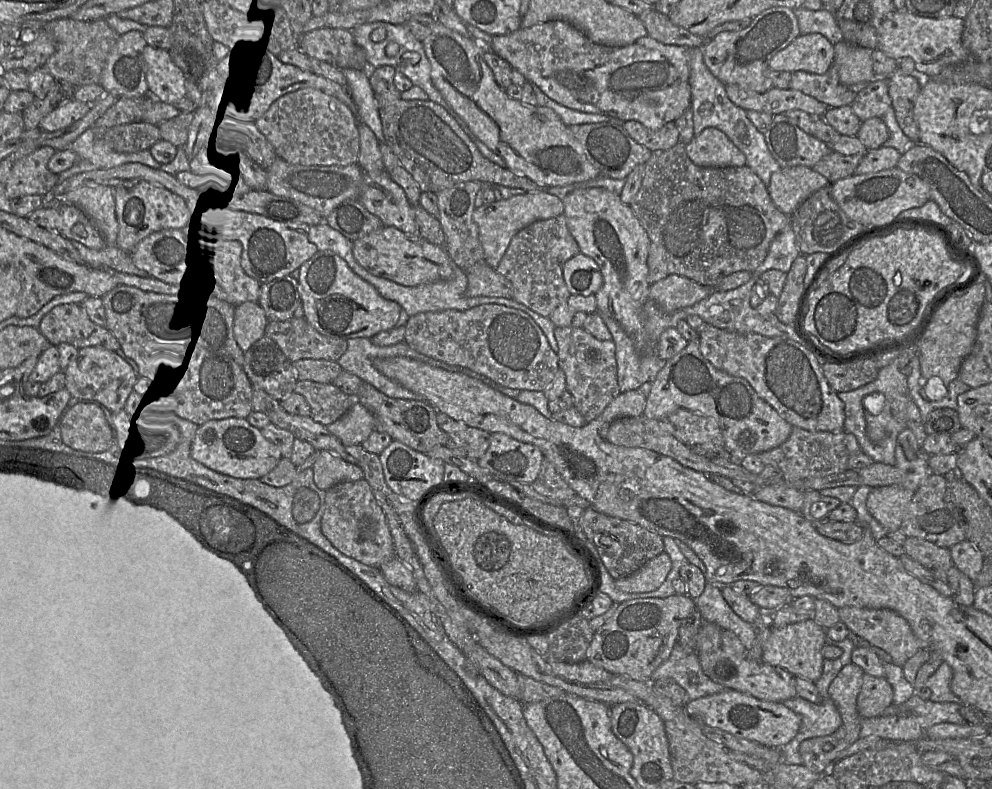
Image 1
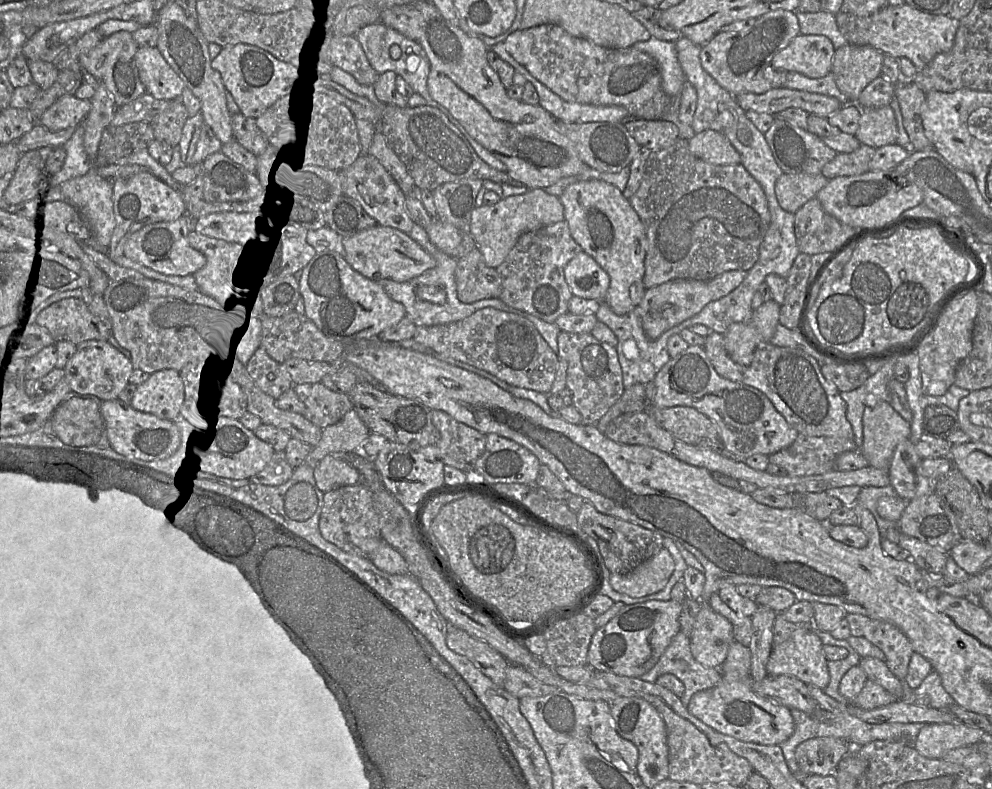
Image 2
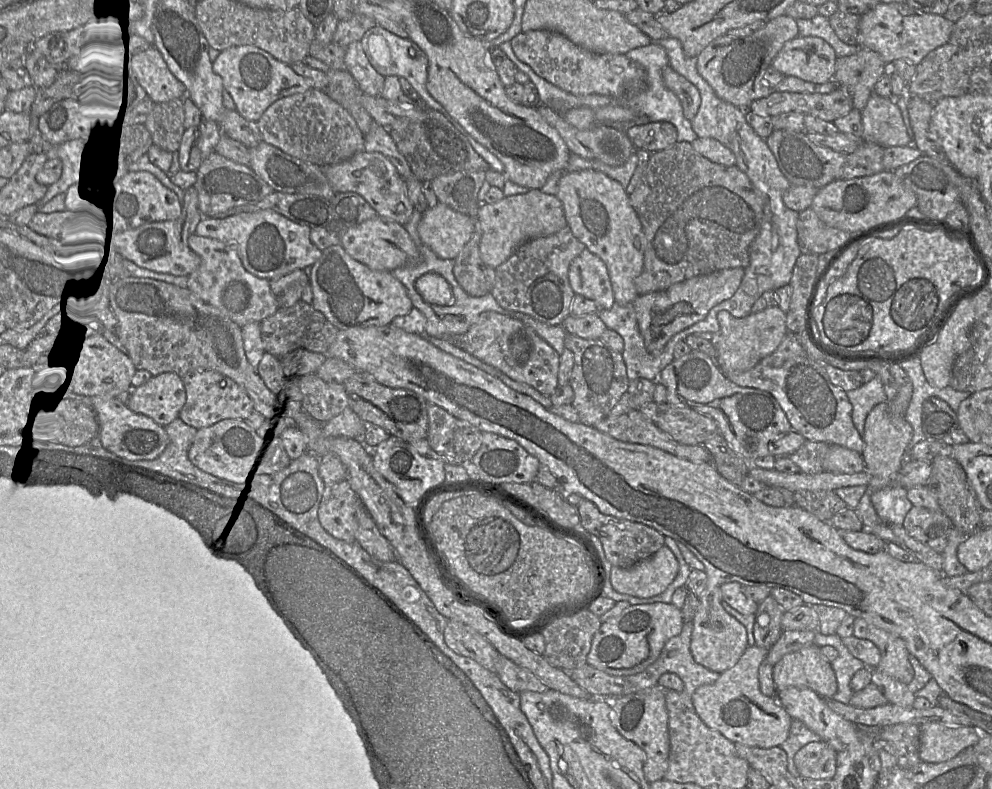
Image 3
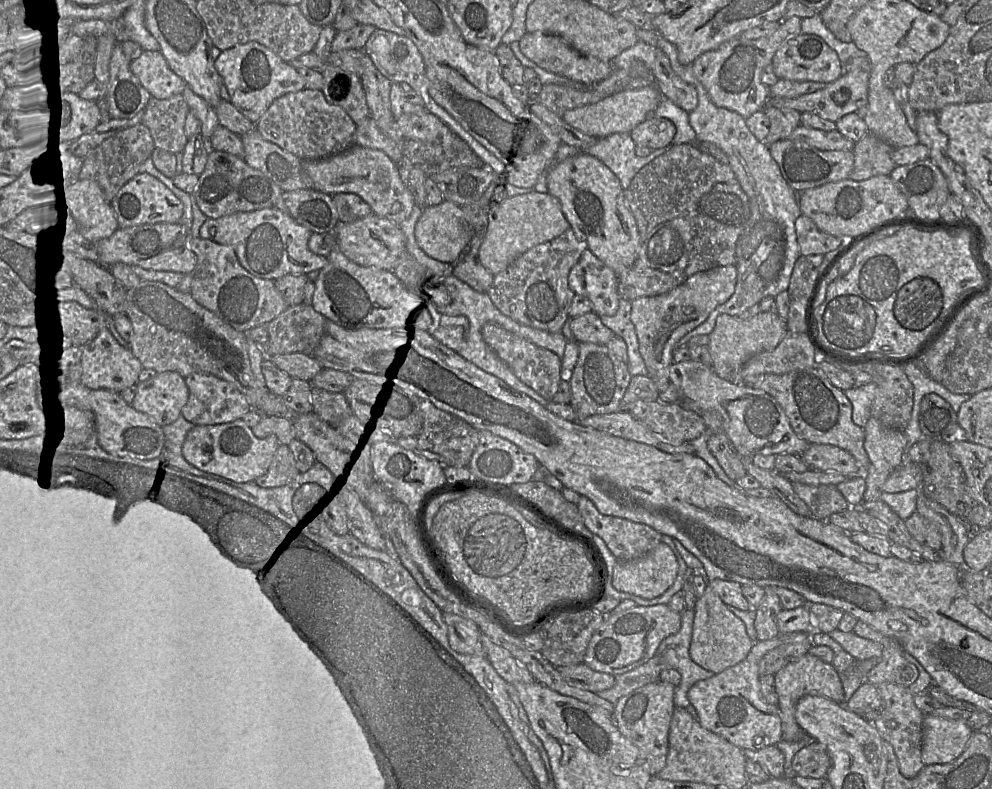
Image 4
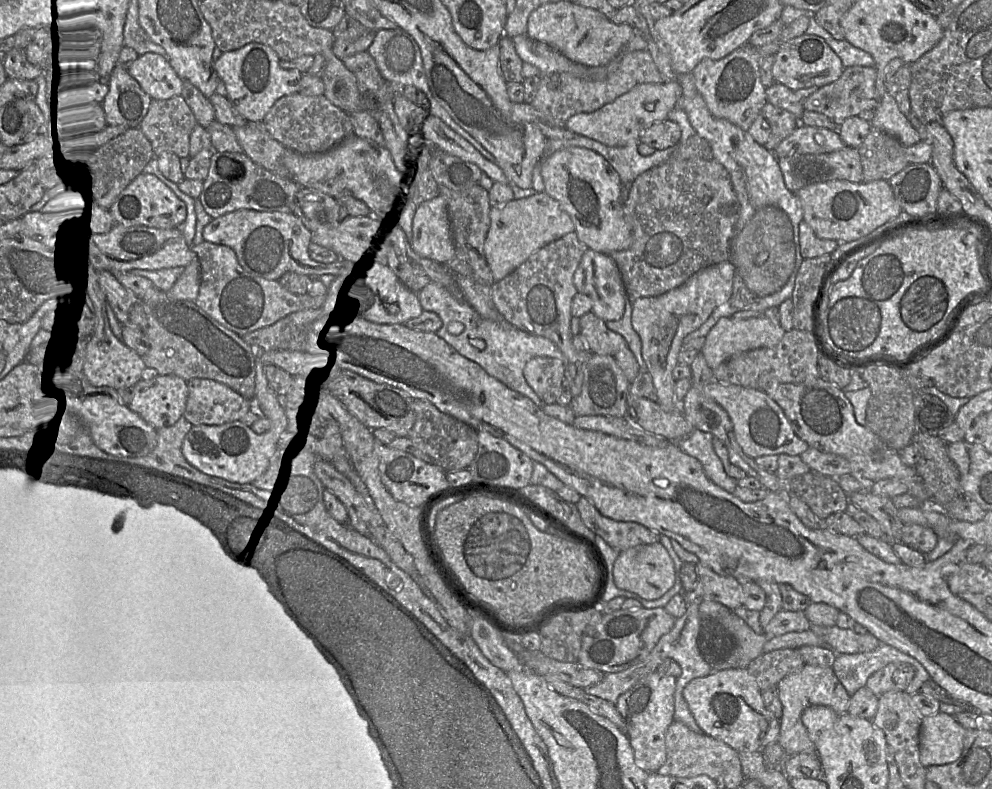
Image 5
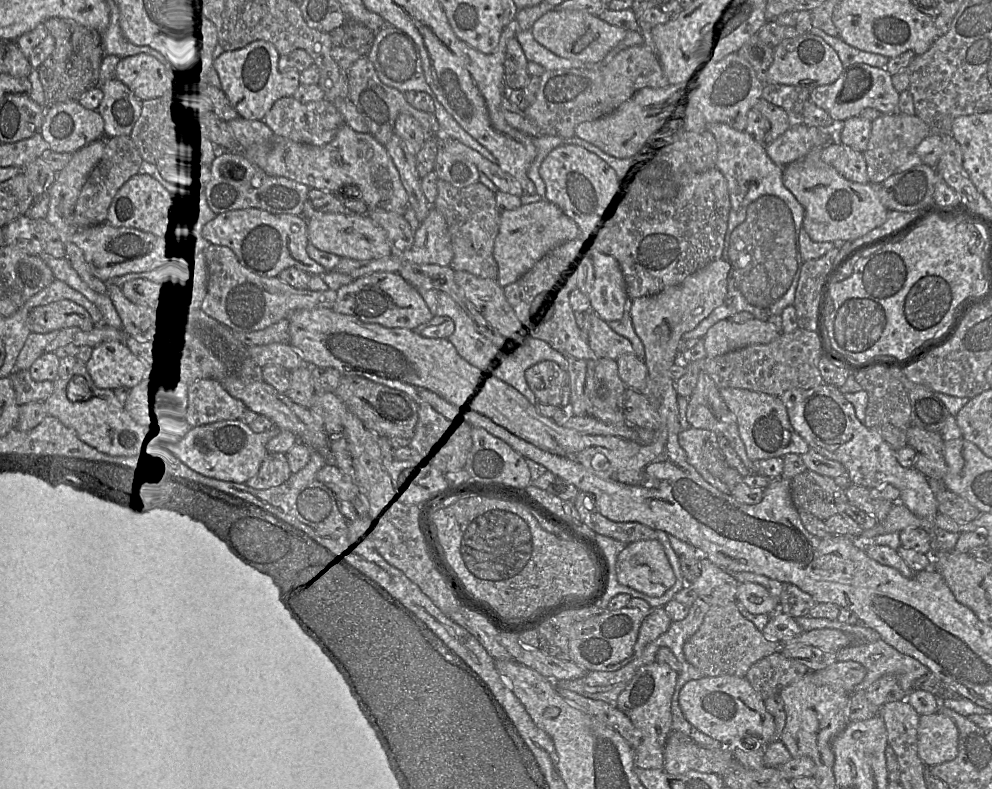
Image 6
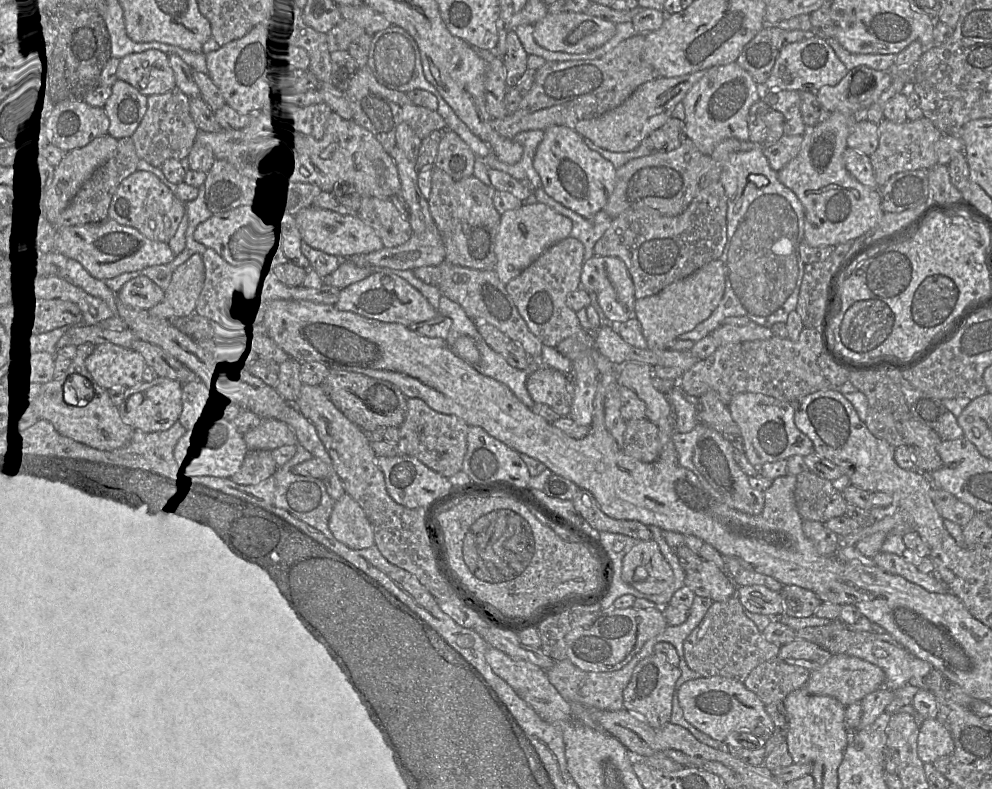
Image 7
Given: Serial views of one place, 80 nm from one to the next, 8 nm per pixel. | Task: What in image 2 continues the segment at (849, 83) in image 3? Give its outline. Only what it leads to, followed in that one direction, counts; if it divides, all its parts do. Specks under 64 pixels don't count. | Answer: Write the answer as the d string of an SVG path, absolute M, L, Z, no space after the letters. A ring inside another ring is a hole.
M848 43L835 49L831 72L849 103L856 103L865 87L881 75L883 58L884 54L870 45Z

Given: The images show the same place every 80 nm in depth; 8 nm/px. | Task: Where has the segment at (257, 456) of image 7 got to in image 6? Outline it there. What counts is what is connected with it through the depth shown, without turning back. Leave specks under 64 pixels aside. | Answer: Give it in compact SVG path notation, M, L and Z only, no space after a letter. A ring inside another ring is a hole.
M269 452L257 474L246 481L256 489L266 489L282 484L291 474L285 453Z

